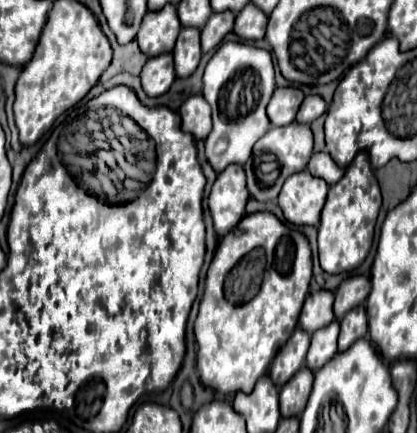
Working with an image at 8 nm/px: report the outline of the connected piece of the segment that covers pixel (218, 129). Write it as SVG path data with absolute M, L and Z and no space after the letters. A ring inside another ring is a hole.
M225 41L217 47L217 51L209 59L209 63L205 67L205 75L203 75L203 97L207 99L207 103L213 109L213 129L211 129L209 137L205 139L205 153L207 153L207 161L211 163L211 167L217 173L223 171L231 163L245 165L247 159L251 157L253 145L271 129L271 121L267 119L265 107L267 107L273 91L275 91L275 71L273 71L273 61L271 61L269 51L257 49L257 47L251 47L245 43L233 43L233 41ZM219 143L225 143L223 151L217 151Z

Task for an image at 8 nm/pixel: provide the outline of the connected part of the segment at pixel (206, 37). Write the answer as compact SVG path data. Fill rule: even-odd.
M221 11L221 13L211 15L211 19L201 29L201 49L203 49L203 53L211 51L213 47L217 47L223 41L223 37L233 29L233 21L235 21L233 11Z

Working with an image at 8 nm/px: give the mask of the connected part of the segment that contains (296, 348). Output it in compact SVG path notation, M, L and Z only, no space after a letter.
M301 327L295 329L295 335L283 345L279 355L273 359L269 367L269 377L277 387L283 387L305 363L305 355L309 349L309 333Z

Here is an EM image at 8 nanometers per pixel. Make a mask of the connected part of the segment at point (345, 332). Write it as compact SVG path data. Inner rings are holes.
M359 305L351 309L343 321L341 321L341 333L339 333L339 351L345 351L351 343L367 335L367 315L365 307Z

